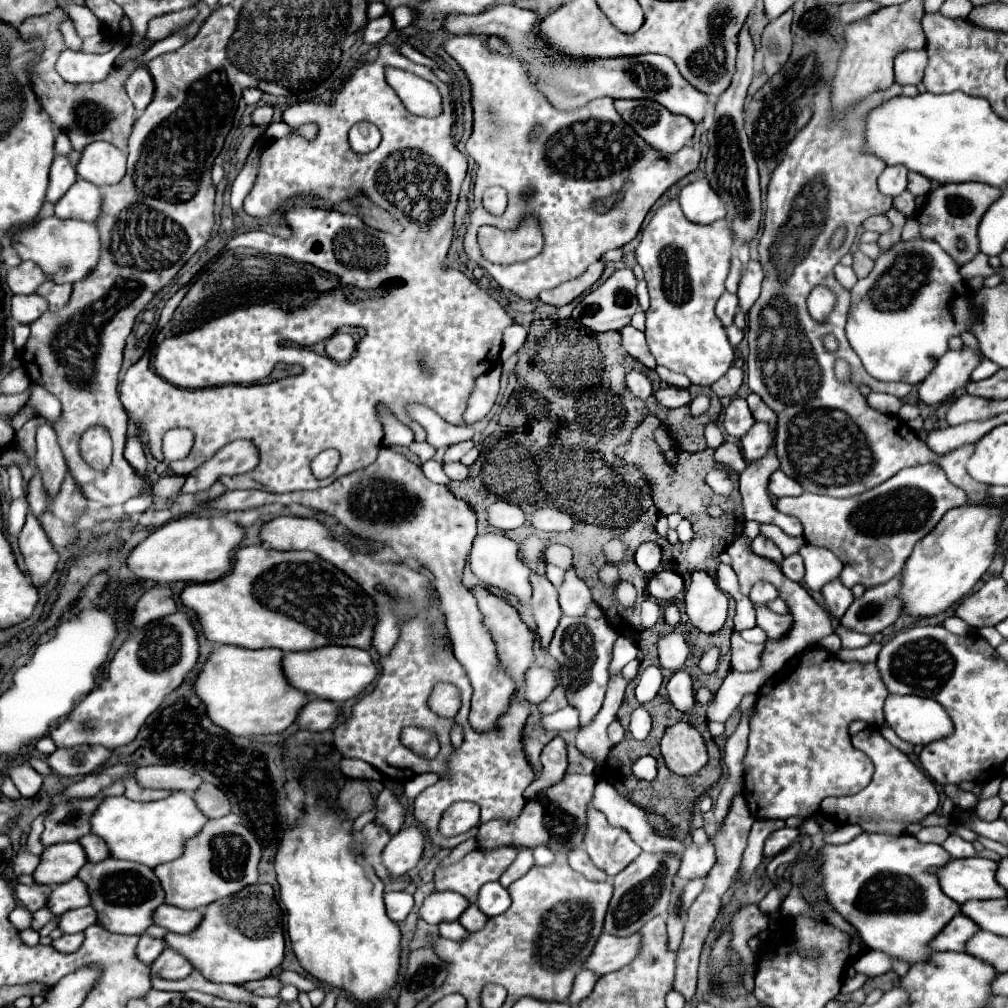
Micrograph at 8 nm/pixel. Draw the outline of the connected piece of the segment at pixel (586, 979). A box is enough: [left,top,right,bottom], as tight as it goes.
[568,970,598,1005]

